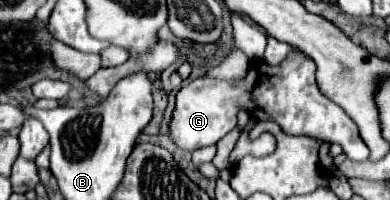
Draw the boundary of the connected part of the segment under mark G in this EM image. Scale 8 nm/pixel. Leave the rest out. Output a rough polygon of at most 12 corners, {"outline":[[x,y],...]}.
{"outline":[[293,51],[245,77],[197,77],[177,93],[171,137],[207,147],[239,109],[289,135],[369,149]]}

